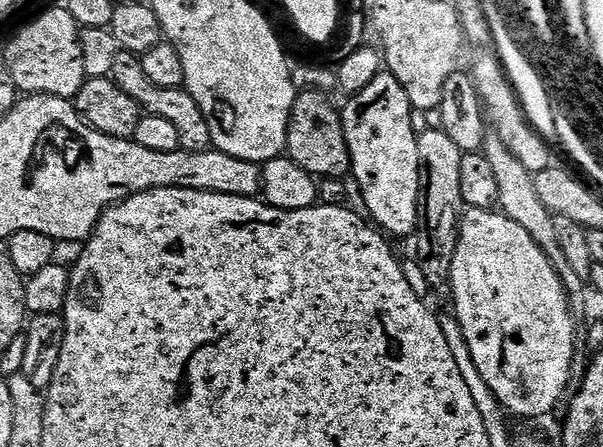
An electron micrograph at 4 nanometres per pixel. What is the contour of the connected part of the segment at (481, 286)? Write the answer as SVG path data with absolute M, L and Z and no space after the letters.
M468 208L464 215L460 217L460 237L458 238L458 250L454 254L451 288L452 300L456 303L454 315L456 321L462 326L462 334L470 346L474 366L478 366L478 374L482 374L482 382L486 382L486 386L490 386L490 390L498 398L500 405L504 407L505 413L512 415L513 412L516 416L544 416L556 403L565 399L564 391L571 379L571 364L574 362L575 350L578 347L578 341L576 341L578 320L572 315L568 292L564 288L556 268L551 264L551 258L539 248L538 242L518 222L512 221L500 210Z

